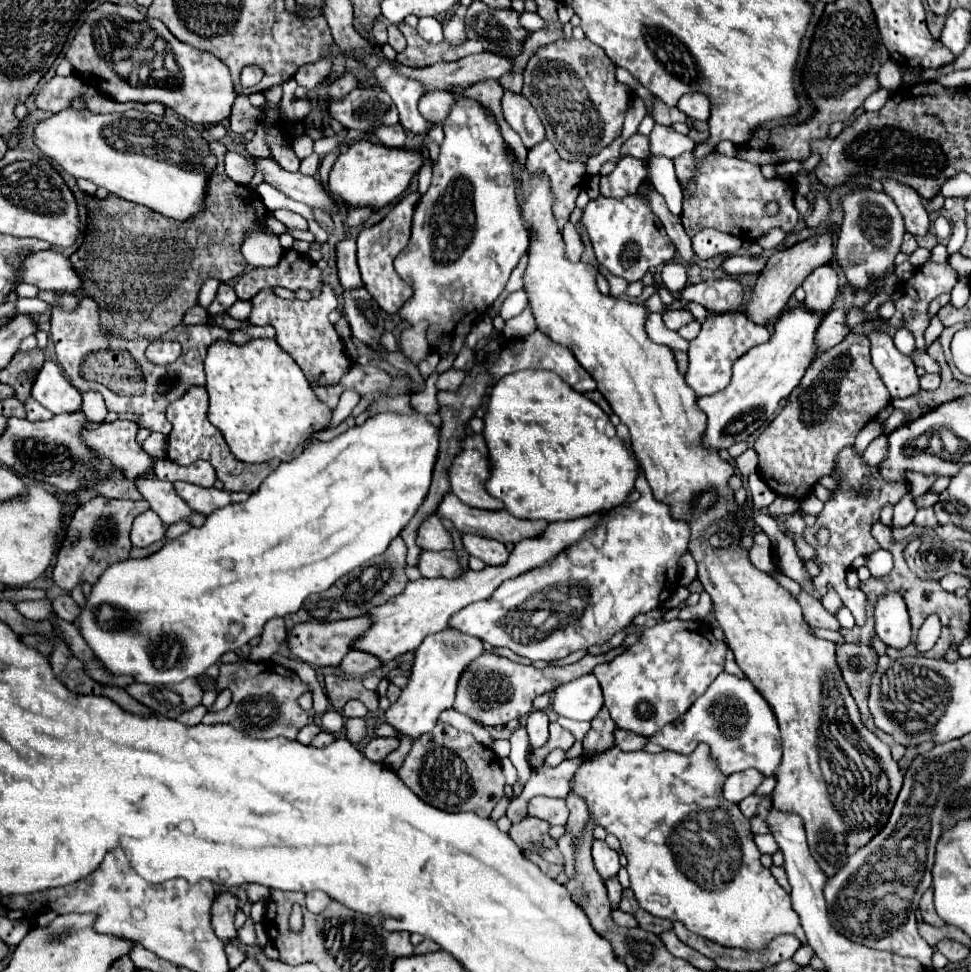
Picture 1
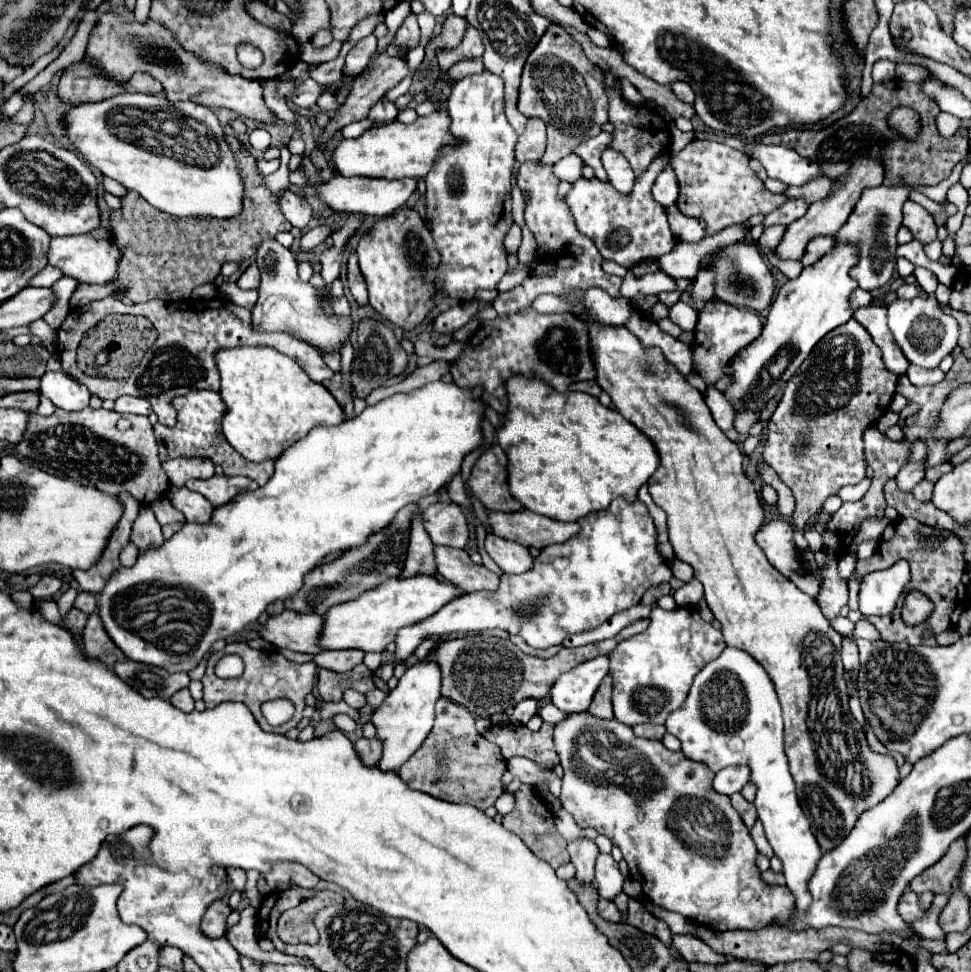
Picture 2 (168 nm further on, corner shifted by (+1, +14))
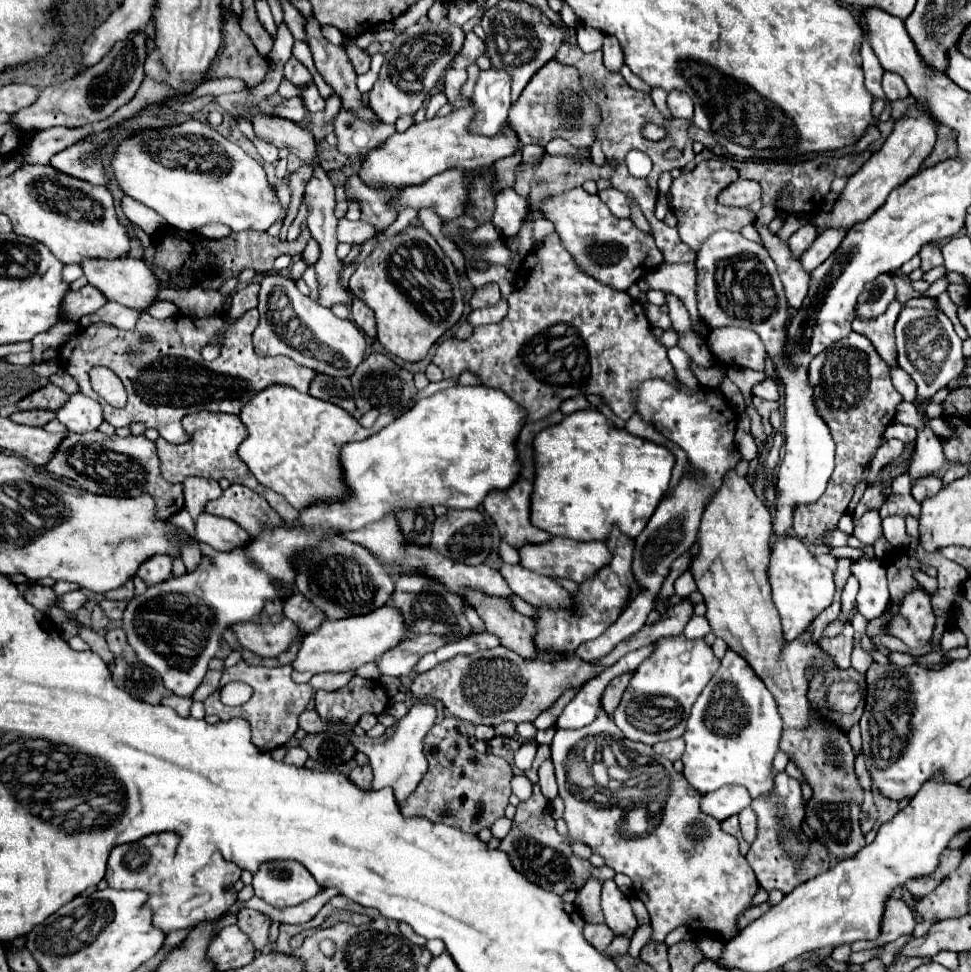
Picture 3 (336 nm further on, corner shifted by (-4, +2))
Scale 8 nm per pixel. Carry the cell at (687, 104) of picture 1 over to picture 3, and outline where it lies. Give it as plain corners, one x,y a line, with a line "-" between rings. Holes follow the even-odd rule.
672,90
668,94
668,108
672,112
674,118
686,118
686,120
692,120
692,114
694,114
694,104
690,100
690,96
686,92
680,92
680,90

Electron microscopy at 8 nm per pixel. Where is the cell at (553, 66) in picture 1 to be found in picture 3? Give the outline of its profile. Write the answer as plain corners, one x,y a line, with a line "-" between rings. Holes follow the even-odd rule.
552,58
544,64
526,84
518,102
512,104
508,114
508,126
516,132
522,144
546,146
552,138
564,138
572,146
590,148
596,140
596,126
602,124
598,104
582,88
582,80
574,66
566,66

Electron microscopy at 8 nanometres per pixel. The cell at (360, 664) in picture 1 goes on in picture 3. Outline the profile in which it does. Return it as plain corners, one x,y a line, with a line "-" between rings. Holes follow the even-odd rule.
324,672
324,674
316,674
312,676
310,684
314,690
338,690
342,686
346,686
350,680
354,678
354,672

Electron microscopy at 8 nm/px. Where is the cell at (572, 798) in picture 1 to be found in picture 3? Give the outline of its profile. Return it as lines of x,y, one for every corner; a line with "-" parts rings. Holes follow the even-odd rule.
588,878
586,884
576,892
576,910
586,922
604,922
602,910
600,910
600,880

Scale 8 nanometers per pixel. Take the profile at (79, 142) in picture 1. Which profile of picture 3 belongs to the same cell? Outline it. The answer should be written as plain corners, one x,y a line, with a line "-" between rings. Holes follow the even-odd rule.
194,118
176,126
156,130
146,128
126,140
120,140
116,152
112,154
112,168
118,186
126,196
156,210
170,226
180,230
198,230
206,224
224,224
232,232
242,232
248,228
268,230
274,220
286,216
286,210
280,208
280,202
266,180
262,164
210,128
208,122

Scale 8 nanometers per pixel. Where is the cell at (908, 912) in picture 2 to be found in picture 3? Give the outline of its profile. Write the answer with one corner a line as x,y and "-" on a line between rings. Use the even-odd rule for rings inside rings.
890,898
890,902
886,902
886,914
882,920
882,934
874,942
854,942
852,950
858,952
884,946
888,942
894,942
902,934
910,934
914,926
916,926
914,910
902,898

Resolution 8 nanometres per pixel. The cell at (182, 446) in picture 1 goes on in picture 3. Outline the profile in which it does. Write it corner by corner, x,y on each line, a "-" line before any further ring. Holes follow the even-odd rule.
202,410
202,412
196,412
196,414
188,414
182,418
182,426
184,430
190,434
190,440
184,442
184,444
170,444
170,442
164,442
164,438
158,438
156,440
156,450
158,450
158,458
160,458
160,470
162,470
162,476
172,482
172,484
178,484
182,482
186,476
204,476
204,478
214,478
214,480
220,480
220,478
228,478
230,484
244,484
248,486
250,490
262,494
268,504
284,518
290,522
290,518
298,518
294,506
290,506
286,502
286,498
266,486
262,486
248,470
248,466
238,458
236,450
242,442
242,438
246,438
246,428
242,426
242,420
238,416
232,416
232,414
218,414
218,412
208,412
208,410

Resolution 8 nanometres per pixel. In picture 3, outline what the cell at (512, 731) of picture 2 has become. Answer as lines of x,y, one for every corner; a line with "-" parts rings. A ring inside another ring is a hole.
506,738
506,760
512,764
512,770
514,774
524,774
526,778
530,778
530,782
534,784
534,792
532,796
526,800
526,802
520,802
518,804
518,810
516,810
516,816
514,816
514,824
512,824
512,830
508,832
508,836
500,842
500,850
506,850
506,854
510,854
516,870
522,870
522,874
526,874
526,878
530,878
532,882
536,882
538,886
544,886
556,894
564,894
566,890
578,890
588,876
598,876
598,880
606,880
606,878
614,878
614,870
610,870
608,866
592,866
588,860
580,860
576,858
566,840
556,832
556,822
552,818
552,812
550,812
550,804
548,800
542,796
540,792
540,786
538,786
538,768
544,760
550,758
550,746
548,744
542,744
536,752
536,758
534,758
534,764
530,770
520,770
514,766
514,752
518,750
518,742
512,740
512,738

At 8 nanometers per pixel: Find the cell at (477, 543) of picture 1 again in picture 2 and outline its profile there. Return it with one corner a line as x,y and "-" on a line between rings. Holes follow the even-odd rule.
493,534
485,538
485,552
507,574
523,574
533,566
533,556
529,554
529,550
525,550
517,542
509,542

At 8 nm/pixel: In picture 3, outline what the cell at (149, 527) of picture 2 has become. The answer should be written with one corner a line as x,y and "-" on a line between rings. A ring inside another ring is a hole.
156,554
144,560
136,572
148,586
164,582
172,574
172,558
168,554

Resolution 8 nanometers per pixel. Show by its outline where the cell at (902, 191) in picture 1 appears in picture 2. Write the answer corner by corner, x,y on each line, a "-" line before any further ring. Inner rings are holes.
907,200
903,206
903,226
907,226
913,238
921,244
929,244
937,238
937,226
933,216
919,204

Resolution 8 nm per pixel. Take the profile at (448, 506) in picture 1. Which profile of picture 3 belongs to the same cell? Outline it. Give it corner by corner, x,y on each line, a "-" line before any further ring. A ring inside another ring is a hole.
552,538
542,544
522,544
518,548
518,554
520,554
520,564
526,566
528,570
544,576
570,578
574,582
590,578
594,572
598,572
598,568
610,562
610,550
604,546
604,542
576,542
570,538

